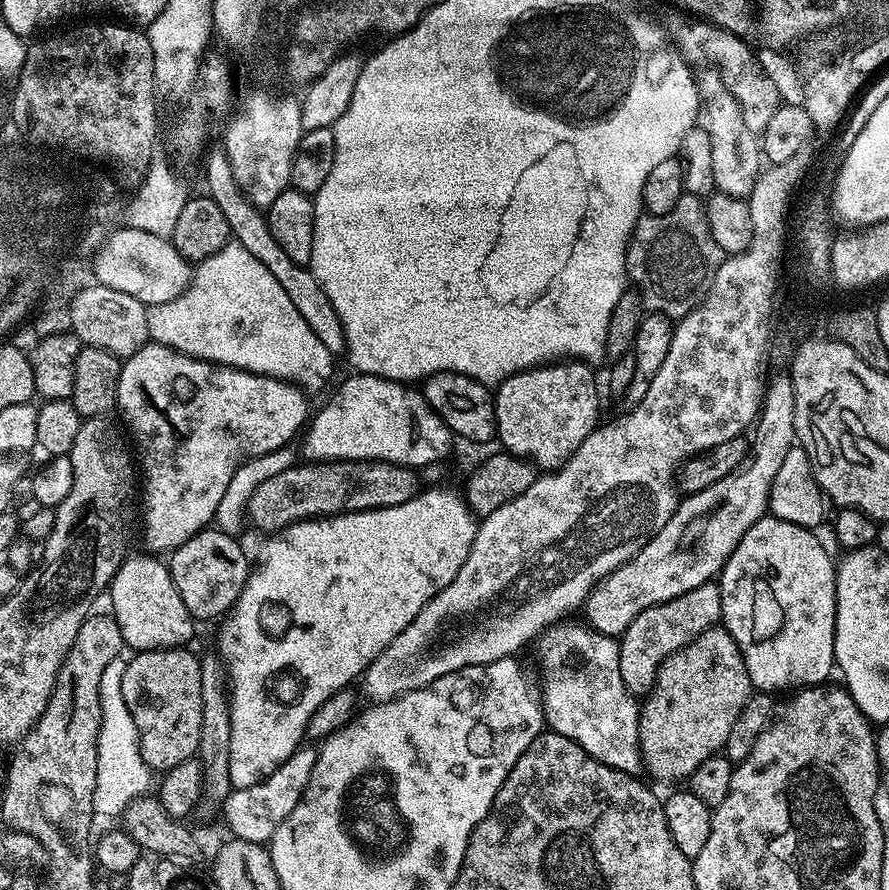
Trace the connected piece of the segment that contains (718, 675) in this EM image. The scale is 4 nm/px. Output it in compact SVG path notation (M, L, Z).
M723 626L707 628L682 650L678 650L662 666L656 681L640 709L640 754L643 765L660 780L680 780L692 775L706 758L717 755L723 749L730 729L734 726L742 706L754 695L750 674L746 670L744 655L734 638Z

